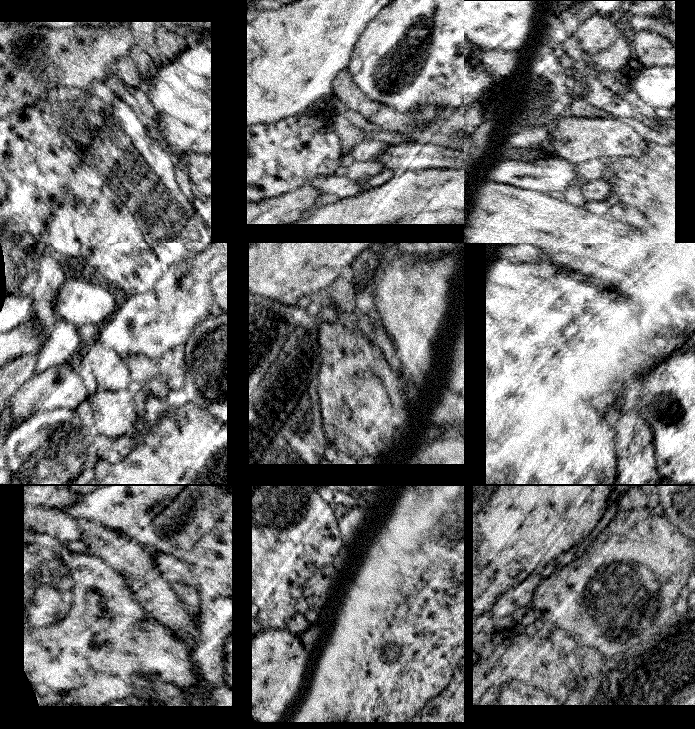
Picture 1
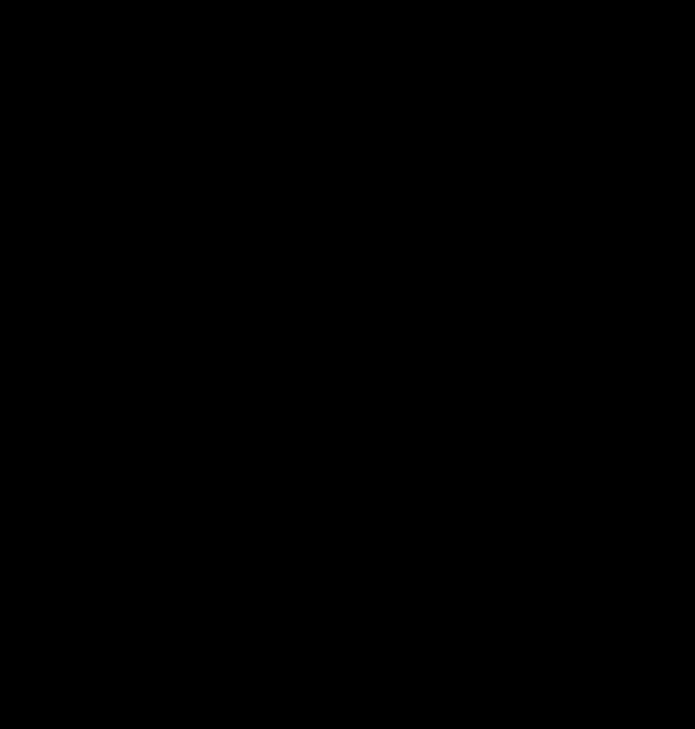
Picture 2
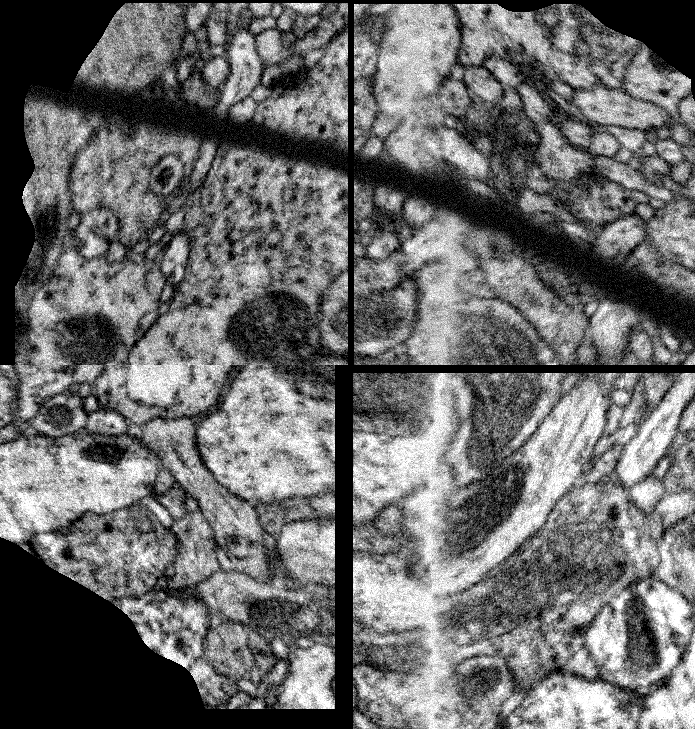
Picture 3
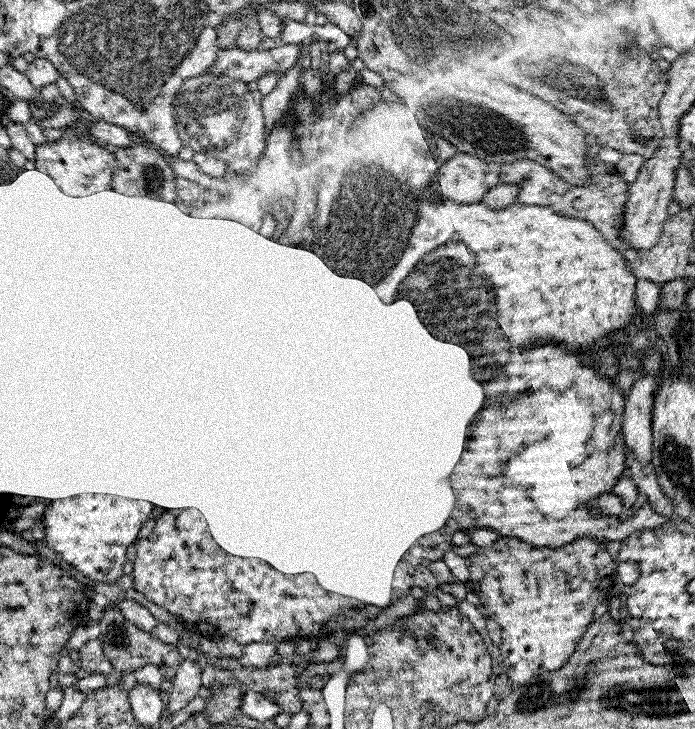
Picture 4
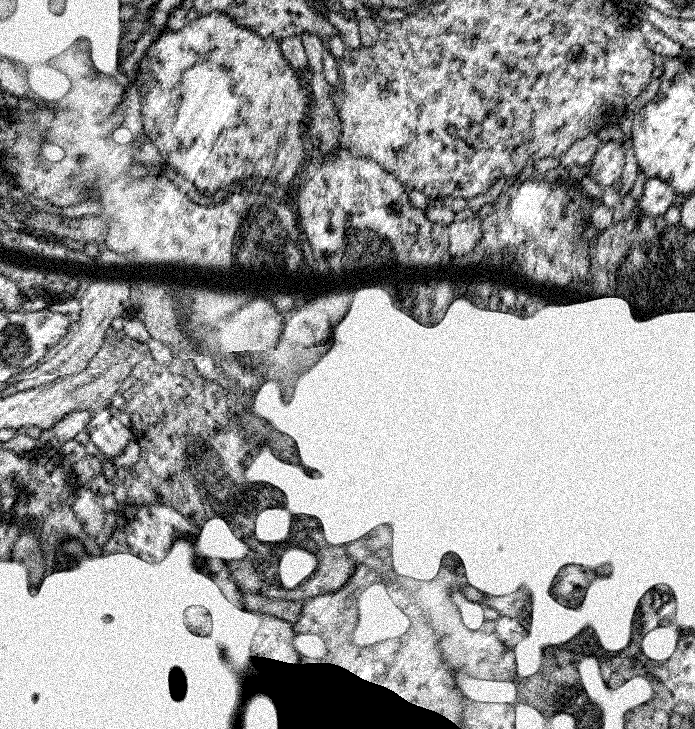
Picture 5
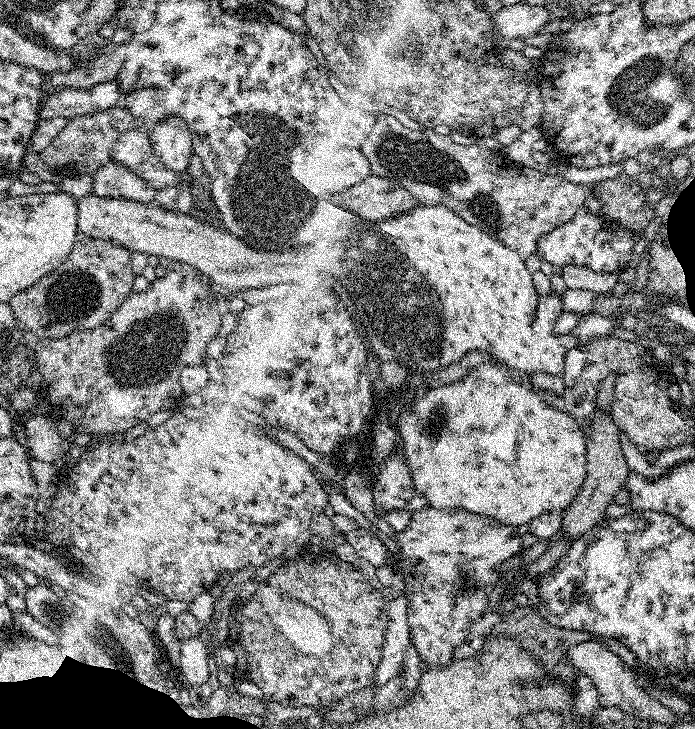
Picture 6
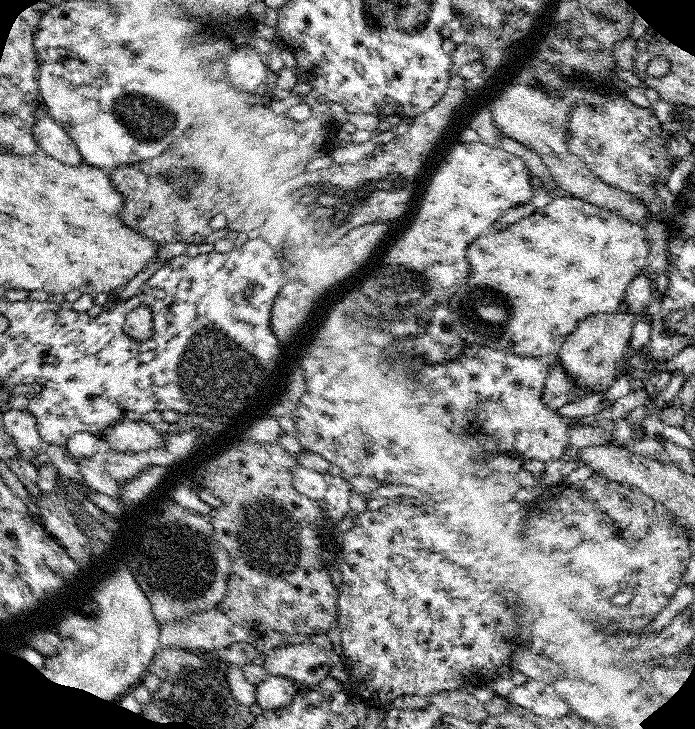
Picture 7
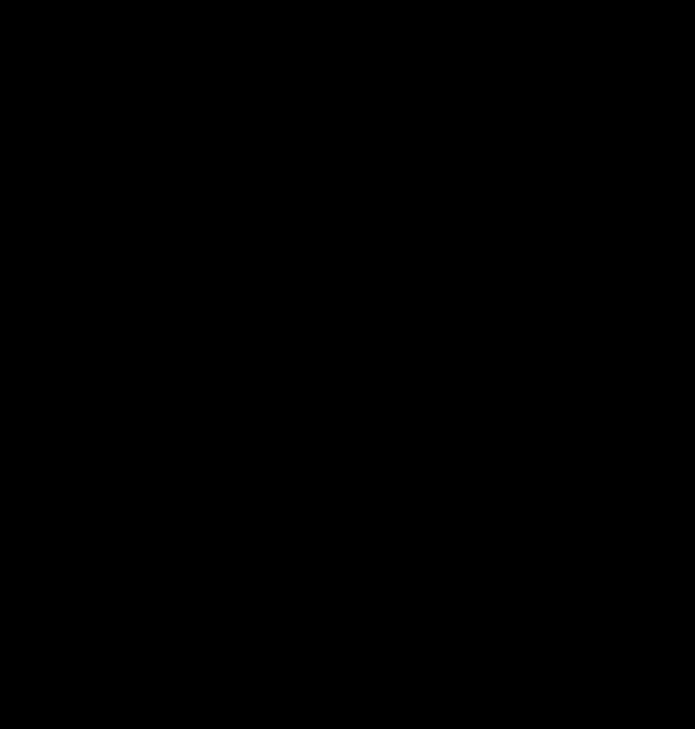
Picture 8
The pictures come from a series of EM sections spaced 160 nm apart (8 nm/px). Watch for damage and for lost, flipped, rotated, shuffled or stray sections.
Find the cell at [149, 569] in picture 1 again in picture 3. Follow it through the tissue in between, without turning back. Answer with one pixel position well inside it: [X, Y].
[603, 106]

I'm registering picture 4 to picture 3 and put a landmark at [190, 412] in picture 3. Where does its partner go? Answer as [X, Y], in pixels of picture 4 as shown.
[561, 362]

